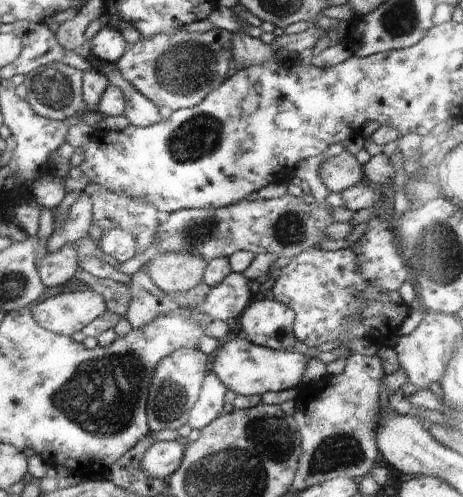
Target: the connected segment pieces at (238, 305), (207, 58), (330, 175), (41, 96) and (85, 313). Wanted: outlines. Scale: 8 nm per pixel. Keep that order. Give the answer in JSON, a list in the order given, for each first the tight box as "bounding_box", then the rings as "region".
[{"bounding_box":[192,272,252,320],"region":[[[230,272],[220,284],[212,286],[200,306],[192,306],[198,314],[210,316],[212,320],[237,319],[252,302],[249,280],[242,273]]]},{"bounding_box":[116,27,232,111],"region":[[[214,27],[204,34],[178,30],[172,36],[154,36],[153,38],[141,38],[132,46],[128,46],[122,57],[116,62],[120,68],[120,74],[124,80],[128,80],[137,92],[144,98],[148,98],[156,107],[168,107],[172,111],[182,108],[193,108],[197,106],[228,77],[232,67],[231,43],[232,33]]]},{"bounding_box":[320,150,364,193],"region":[[[344,150],[339,156],[328,158],[320,166],[320,179],[329,193],[342,193],[364,179],[363,166]]]},{"bounding_box":[25,62,86,122],"region":[[[50,62],[50,64],[46,64],[46,66],[40,66],[40,68],[36,68],[32,70],[32,72],[28,72],[25,75],[25,83],[26,90],[28,91],[28,104],[32,106],[32,110],[38,114],[38,116],[42,116],[43,118],[51,119],[52,121],[62,121],[65,122],[68,118],[75,116],[76,114],[83,113],[86,111],[85,103],[83,100],[83,72],[80,70],[76,70],[72,66],[68,66],[66,64],[54,63]]]},{"bounding_box":[32,292,106,337],"region":[[[63,292],[32,304],[32,317],[39,326],[54,334],[72,337],[106,311],[104,298],[94,292]]]}]

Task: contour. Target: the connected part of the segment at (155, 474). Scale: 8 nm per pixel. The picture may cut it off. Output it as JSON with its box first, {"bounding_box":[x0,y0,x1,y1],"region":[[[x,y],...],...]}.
{"bounding_box":[140,441,184,481],"region":[[[153,441],[144,452],[140,468],[152,480],[167,481],[180,467],[184,452],[178,441]]]}

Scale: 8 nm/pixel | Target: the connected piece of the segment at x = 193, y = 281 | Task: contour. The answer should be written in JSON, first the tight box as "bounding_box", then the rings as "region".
{"bounding_box":[142,252,207,293],"region":[[[182,252],[157,253],[142,266],[150,280],[164,293],[187,292],[203,282],[207,268],[204,258]]]}

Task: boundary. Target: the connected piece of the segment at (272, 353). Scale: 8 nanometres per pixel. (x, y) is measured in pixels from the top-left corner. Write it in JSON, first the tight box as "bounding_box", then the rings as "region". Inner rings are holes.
{"bounding_box":[211,331,309,395],"region":[[[230,331],[229,337],[222,341],[218,348],[218,354],[212,362],[211,373],[216,374],[227,391],[236,395],[264,395],[266,392],[282,392],[296,386],[301,386],[303,374],[308,367],[309,357],[297,351],[280,351],[262,347],[249,342],[242,333]]]}

